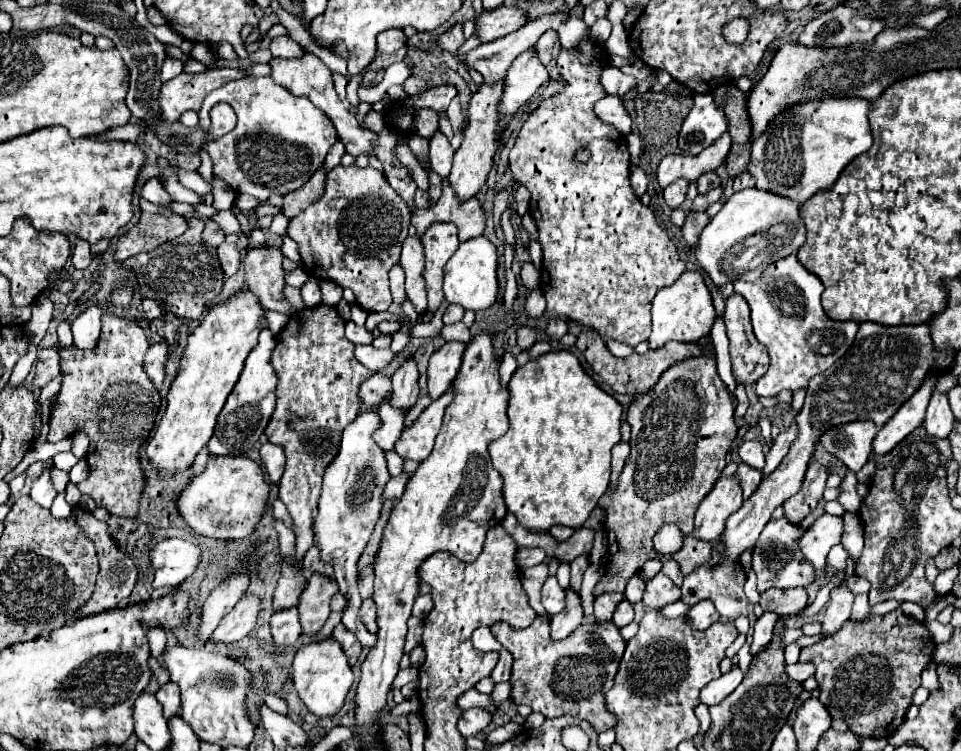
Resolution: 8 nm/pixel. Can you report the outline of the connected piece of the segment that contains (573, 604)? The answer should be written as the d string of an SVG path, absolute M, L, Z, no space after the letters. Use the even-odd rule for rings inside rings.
M566 588L566 608L552 616L552 638L566 638L568 634L572 634L572 630L576 630L576 626L582 624L584 612L582 612L582 604L580 604L580 594L572 588Z

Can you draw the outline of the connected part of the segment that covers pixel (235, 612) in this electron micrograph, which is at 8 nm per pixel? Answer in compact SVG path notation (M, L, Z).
M256 596L242 598L232 608L232 612L228 612L220 620L220 624L212 632L210 640L212 642L222 642L222 644L234 644L234 642L242 640L254 628L258 608L260 608L260 598L256 598Z

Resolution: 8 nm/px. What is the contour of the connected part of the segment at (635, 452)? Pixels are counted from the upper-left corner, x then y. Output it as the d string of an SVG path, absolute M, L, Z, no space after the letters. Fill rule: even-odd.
M710 336L700 344L700 352L670 366L648 392L636 394L628 408L626 418L632 428L630 456L626 458L614 494L606 492L598 502L606 510L604 524L610 542L610 564L594 588L594 596L602 592L624 592L628 578L640 572L642 564L650 558L660 558L662 562L672 558L684 574L690 574L712 558L712 544L690 536L692 518L696 506L724 470L726 454L736 438L738 426L732 396L716 372ZM664 524L676 524L684 534L682 548L670 556L652 550L652 538Z

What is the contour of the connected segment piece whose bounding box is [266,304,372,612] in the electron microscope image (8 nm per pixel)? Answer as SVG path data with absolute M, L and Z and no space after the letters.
M324 304L304 308L290 316L286 328L276 338L278 346L272 352L272 366L278 374L278 400L266 426L266 436L286 452L286 468L278 484L278 496L292 516L296 544L292 558L282 558L282 570L274 590L274 612L296 606L300 598L300 590L304 588L302 558L314 544L312 510L318 506L322 492L324 466L336 456L340 434L358 414L360 382L372 374L354 358L354 344L346 340L344 320L336 308Z

